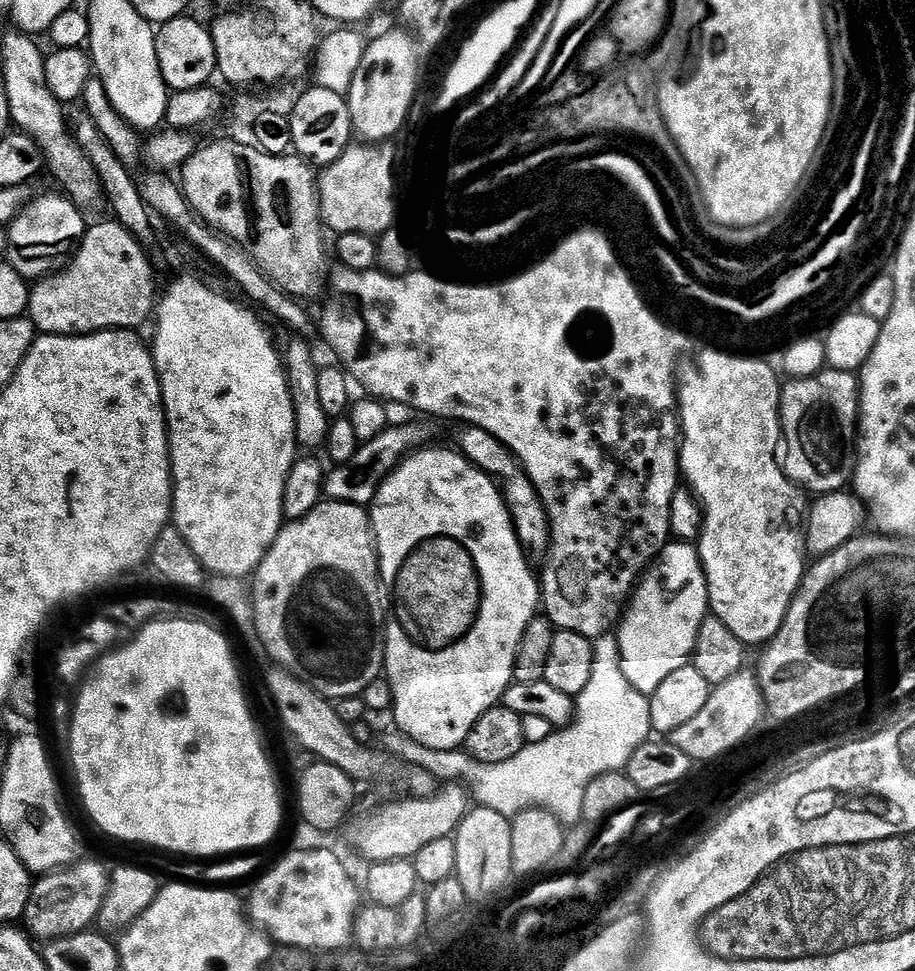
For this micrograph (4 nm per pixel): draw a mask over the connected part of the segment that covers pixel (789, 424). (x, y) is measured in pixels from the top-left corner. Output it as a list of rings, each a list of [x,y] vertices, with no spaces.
[[[825,370],[816,376],[789,379],[780,390],[785,474],[812,494],[841,491],[849,483],[854,467],[851,459],[844,459],[853,455],[859,422],[860,386],[853,373]]]

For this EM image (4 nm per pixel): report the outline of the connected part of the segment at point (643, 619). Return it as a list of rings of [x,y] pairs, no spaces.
[[[665,544],[651,567],[641,575],[614,632],[626,682],[645,694],[654,691],[669,669],[691,657],[696,634],[709,612],[708,587],[697,545]]]

